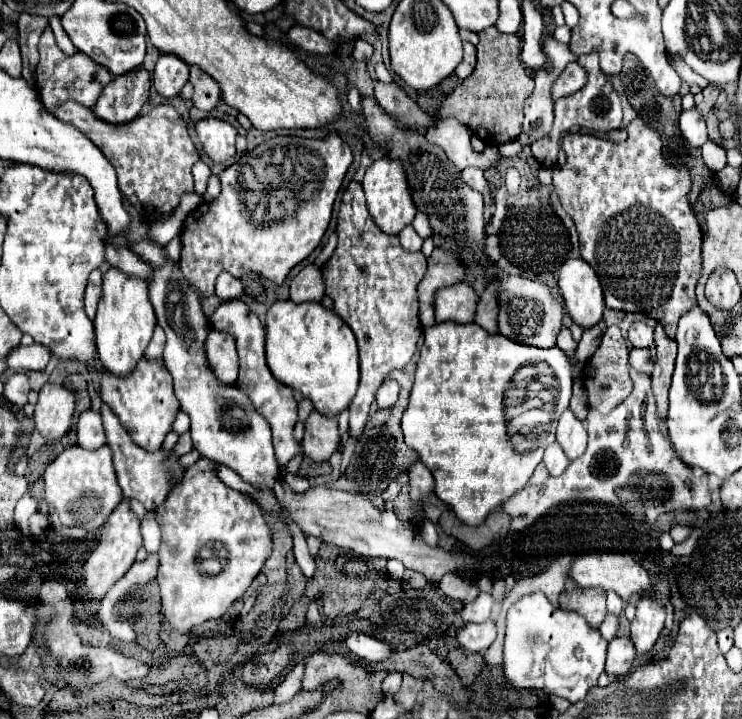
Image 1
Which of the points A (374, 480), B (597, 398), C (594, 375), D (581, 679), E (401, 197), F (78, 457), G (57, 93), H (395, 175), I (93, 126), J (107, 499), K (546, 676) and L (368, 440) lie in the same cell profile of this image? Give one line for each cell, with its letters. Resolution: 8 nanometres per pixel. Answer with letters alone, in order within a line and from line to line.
A L
B C
D K
E H
F J
G
I

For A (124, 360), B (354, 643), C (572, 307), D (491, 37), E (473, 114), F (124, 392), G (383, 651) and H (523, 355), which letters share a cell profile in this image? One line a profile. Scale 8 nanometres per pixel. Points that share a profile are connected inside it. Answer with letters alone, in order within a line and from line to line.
A
B G
C
D E
F
H

